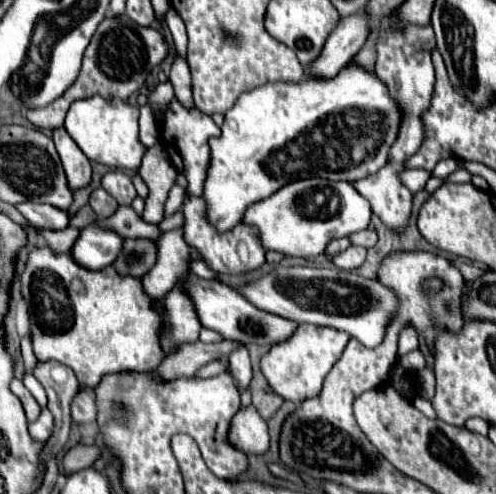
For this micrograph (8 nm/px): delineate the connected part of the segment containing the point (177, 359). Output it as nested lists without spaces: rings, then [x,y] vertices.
[[[224,339],[214,345],[206,345],[202,341],[190,343],[190,347],[182,347],[182,351],[174,355],[174,359],[164,359],[158,367],[158,375],[162,379],[174,379],[174,375],[194,375],[206,363],[218,357],[228,357],[238,347],[242,347],[242,343],[230,339]]]

